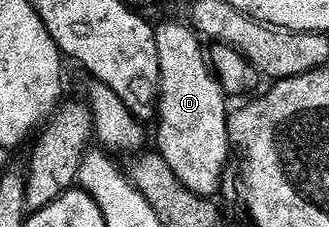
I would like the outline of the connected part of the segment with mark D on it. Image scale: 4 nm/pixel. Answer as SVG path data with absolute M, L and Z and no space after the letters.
M165 22L160 25L158 23L155 28L156 32L156 44L159 47L159 70L160 70L160 97L158 98L158 117L155 124L157 126L157 146L155 146L156 151L160 154L161 158L166 160L167 164L170 165L171 170L175 173L175 176L179 177L179 180L183 182L183 186L187 187L189 191L195 192L201 197L214 197L215 193L218 192L222 182L223 176L225 174L225 166L231 155L231 147L229 144L229 107L227 108L228 97L225 90L222 88L222 84L216 78L216 74L212 69L212 63L210 62L207 50L204 50L204 43L202 39L198 36L197 32L193 30L192 27L188 25L181 25L175 22Z

